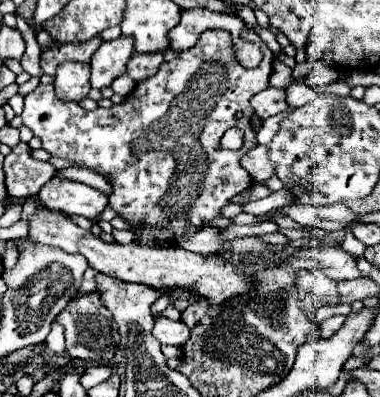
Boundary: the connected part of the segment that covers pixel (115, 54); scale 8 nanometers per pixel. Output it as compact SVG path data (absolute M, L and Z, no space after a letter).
M120 36L116 40L102 42L102 46L92 56L92 88L104 88L110 86L114 78L126 72L126 62L134 54L132 50L132 38Z

